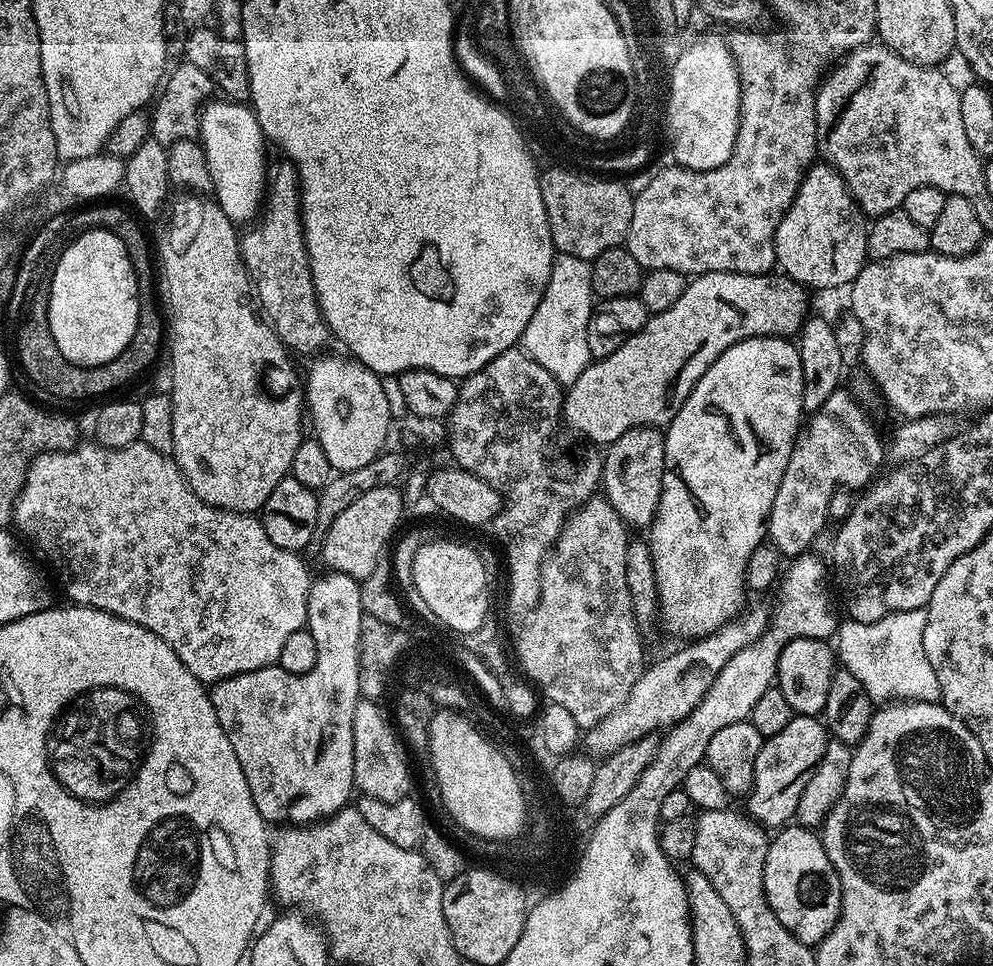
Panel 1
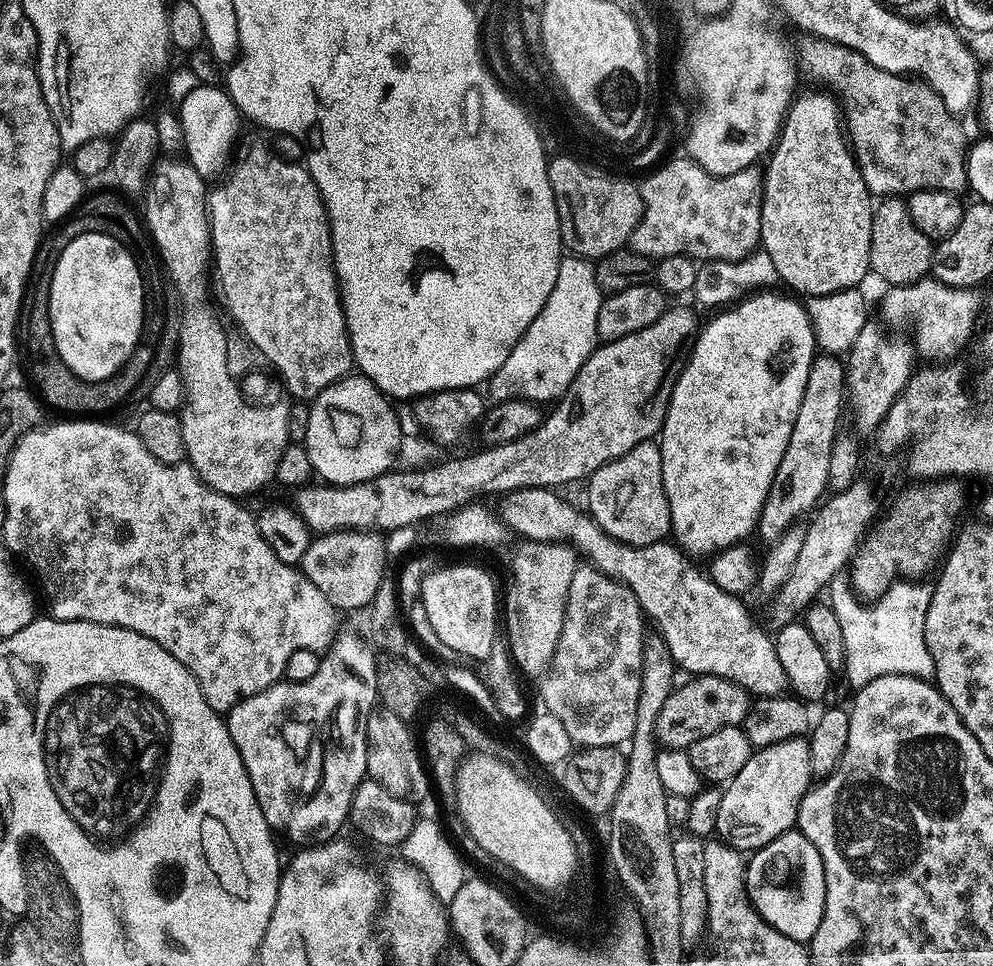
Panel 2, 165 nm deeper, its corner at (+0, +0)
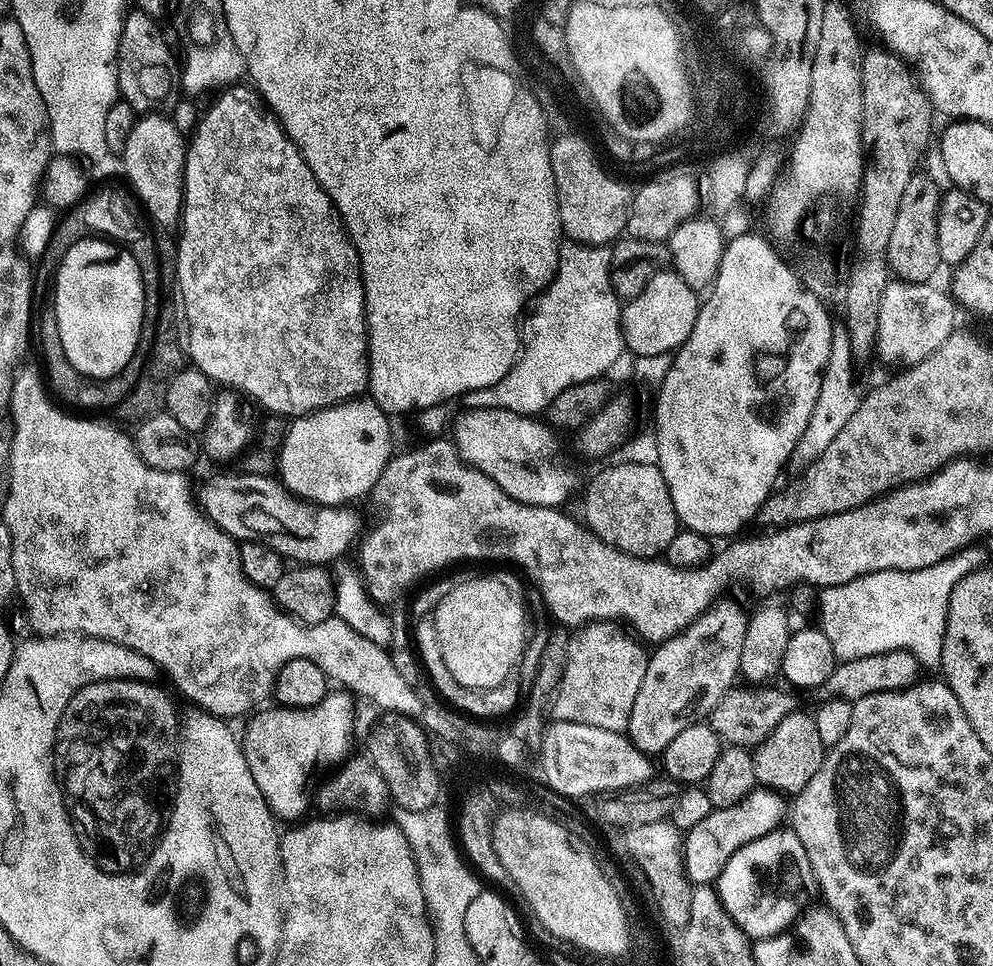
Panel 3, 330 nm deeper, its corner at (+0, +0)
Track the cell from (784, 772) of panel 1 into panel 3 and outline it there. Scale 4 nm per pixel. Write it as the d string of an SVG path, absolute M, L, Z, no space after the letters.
M757 786L752 792L729 808L713 808L698 826L694 826L683 837L684 869L693 885L712 884L722 874L726 862L734 858L742 846L754 842L754 838L762 838L781 827L786 816L786 800L781 793L765 786Z

